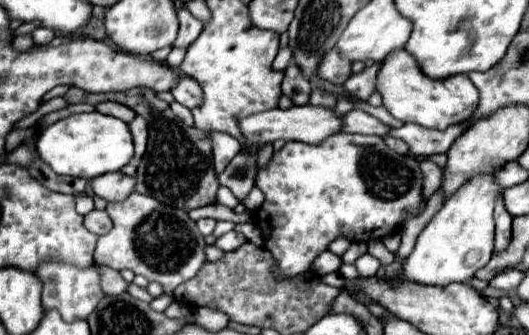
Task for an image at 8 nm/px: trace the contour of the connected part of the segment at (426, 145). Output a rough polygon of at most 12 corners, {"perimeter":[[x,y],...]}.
{"perimeter":[[418,124],[390,130],[414,156],[432,156],[448,148],[464,132],[464,124],[430,130]]}

